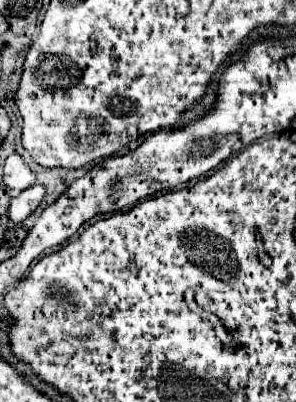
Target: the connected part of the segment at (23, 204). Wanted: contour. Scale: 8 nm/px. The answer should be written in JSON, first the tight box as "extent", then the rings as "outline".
{"extent":[8,184,46,224],"outline":[[[34,184],[26,190],[22,190],[18,196],[14,196],[10,200],[10,210],[8,210],[8,216],[14,224],[22,224],[42,202],[46,194],[46,186],[42,184]]]}

